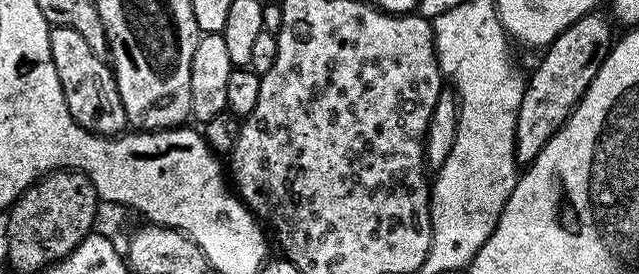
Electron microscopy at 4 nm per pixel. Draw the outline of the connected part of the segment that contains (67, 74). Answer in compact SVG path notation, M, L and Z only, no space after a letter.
M52 26L49 29L50 56L54 60L54 68L58 72L58 84L62 84L62 96L66 96L66 108L70 108L70 116L82 128L89 130L91 134L115 136L128 126L126 108L122 108L122 96L118 96L116 78L112 75L112 67L105 59L94 56L94 48L86 45L86 40L74 28L65 26Z

